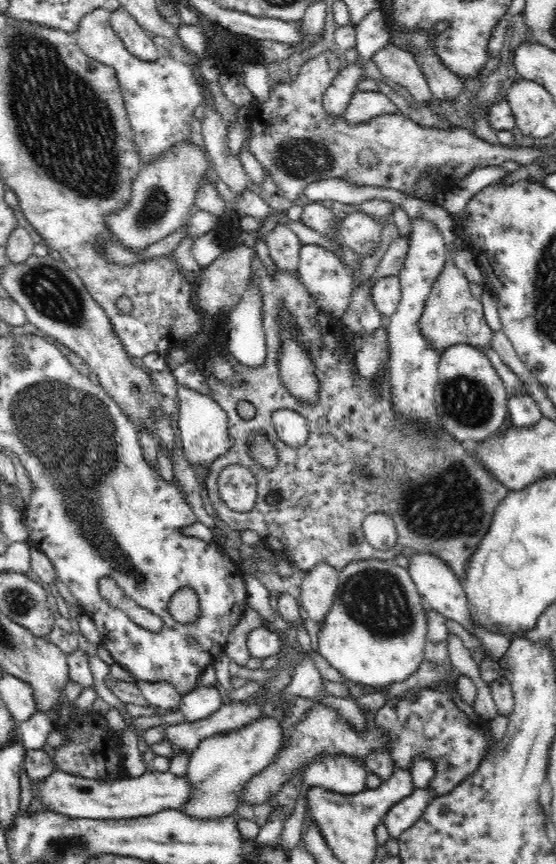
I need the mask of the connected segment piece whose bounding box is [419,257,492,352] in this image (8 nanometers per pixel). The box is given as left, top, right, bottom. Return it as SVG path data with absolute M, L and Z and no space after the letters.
M450 257L444 262L444 268L434 280L419 325L421 333L439 352L454 344L469 344L475 347L490 345L492 330L484 319L481 300L470 293L469 284L464 271L457 267Z

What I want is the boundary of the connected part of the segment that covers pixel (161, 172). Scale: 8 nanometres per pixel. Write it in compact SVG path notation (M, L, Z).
M189 140L179 141L144 166L132 187L131 201L105 221L120 245L143 251L184 226L195 211L195 194L209 170L205 152Z

